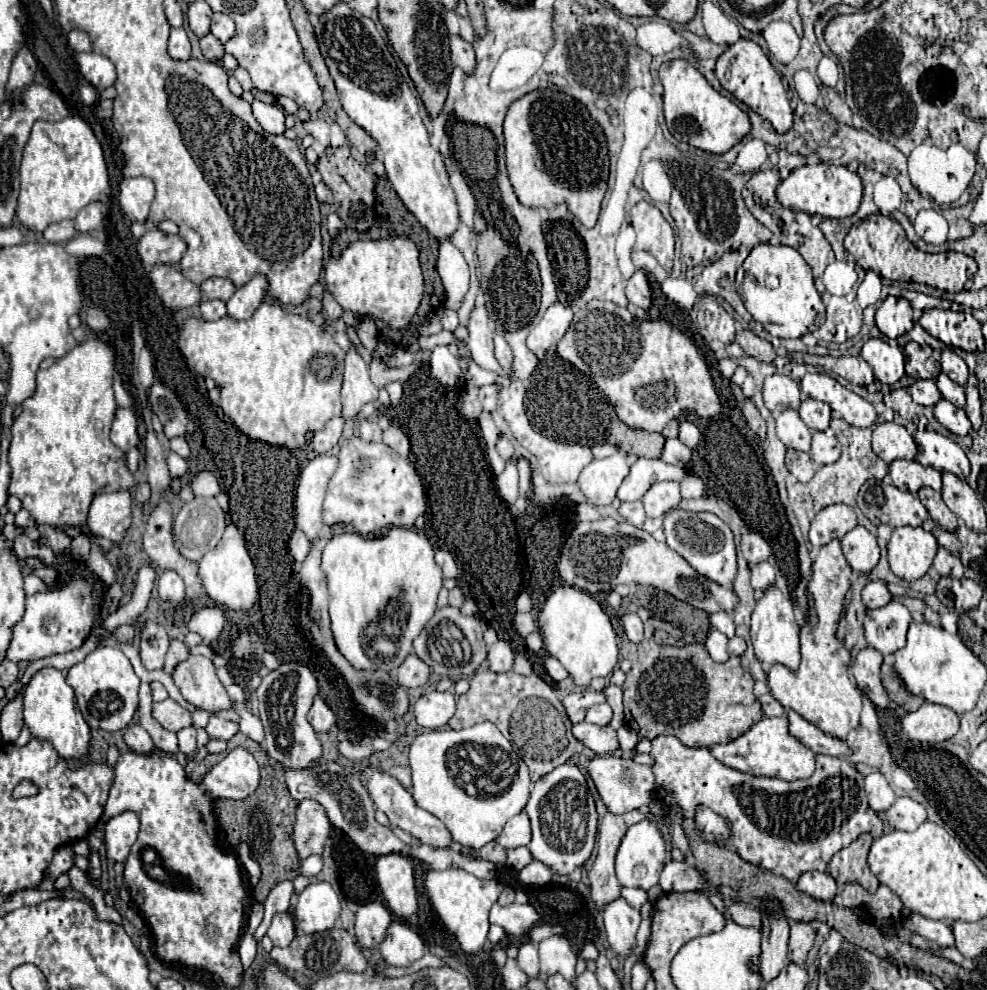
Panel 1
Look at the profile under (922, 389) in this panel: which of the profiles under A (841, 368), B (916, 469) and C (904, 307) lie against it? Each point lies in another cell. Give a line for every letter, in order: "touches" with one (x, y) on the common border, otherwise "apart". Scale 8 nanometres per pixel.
A: apart
B: apart
C: apart

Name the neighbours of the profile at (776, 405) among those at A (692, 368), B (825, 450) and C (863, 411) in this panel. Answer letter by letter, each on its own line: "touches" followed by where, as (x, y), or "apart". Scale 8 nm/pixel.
A: apart
B: apart
C: touches (799, 389)

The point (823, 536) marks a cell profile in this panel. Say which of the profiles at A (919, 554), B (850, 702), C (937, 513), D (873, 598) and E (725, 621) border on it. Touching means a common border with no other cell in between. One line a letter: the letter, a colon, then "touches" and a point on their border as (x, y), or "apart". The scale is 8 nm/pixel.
A: apart
B: touches (827, 543)
C: apart
D: apart
E: apart

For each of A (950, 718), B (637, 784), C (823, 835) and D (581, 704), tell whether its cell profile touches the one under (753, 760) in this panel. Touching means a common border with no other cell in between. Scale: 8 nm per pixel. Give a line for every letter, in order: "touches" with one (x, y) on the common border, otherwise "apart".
A: apart
B: apart
C: touches (760, 775)
D: apart

